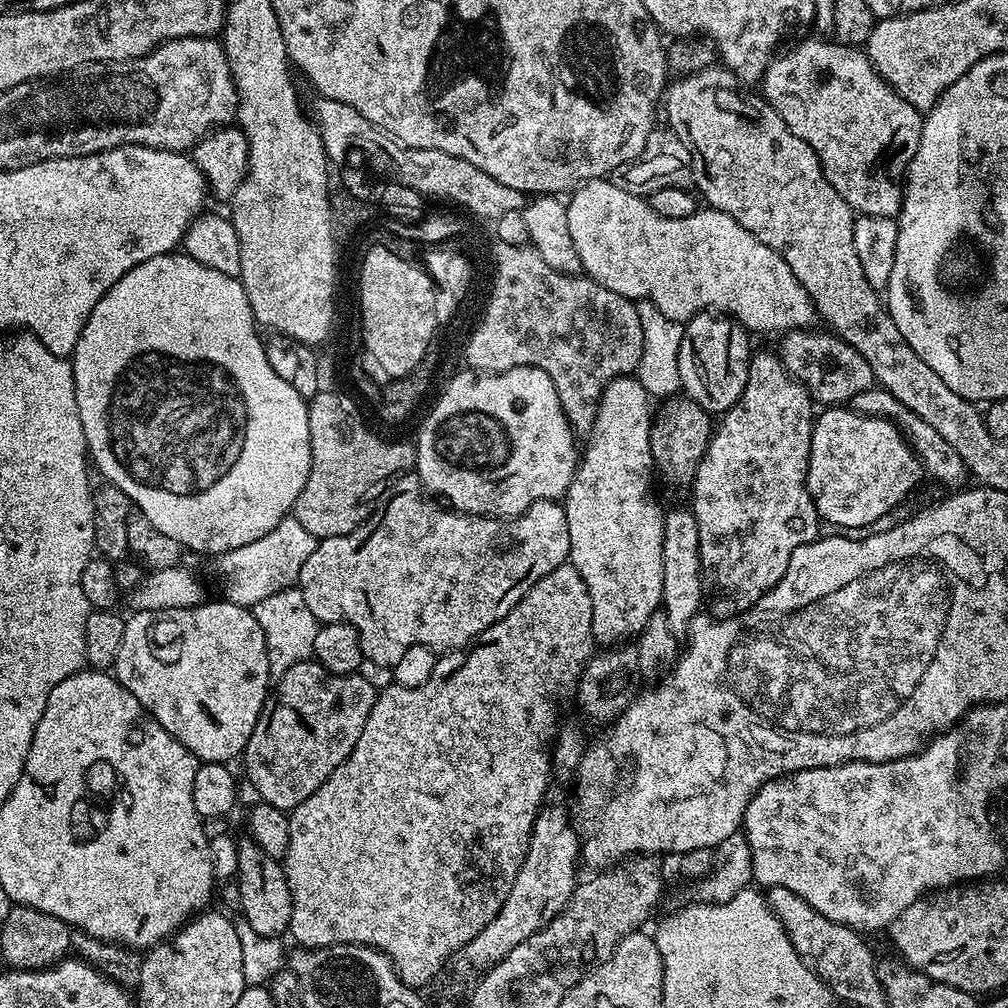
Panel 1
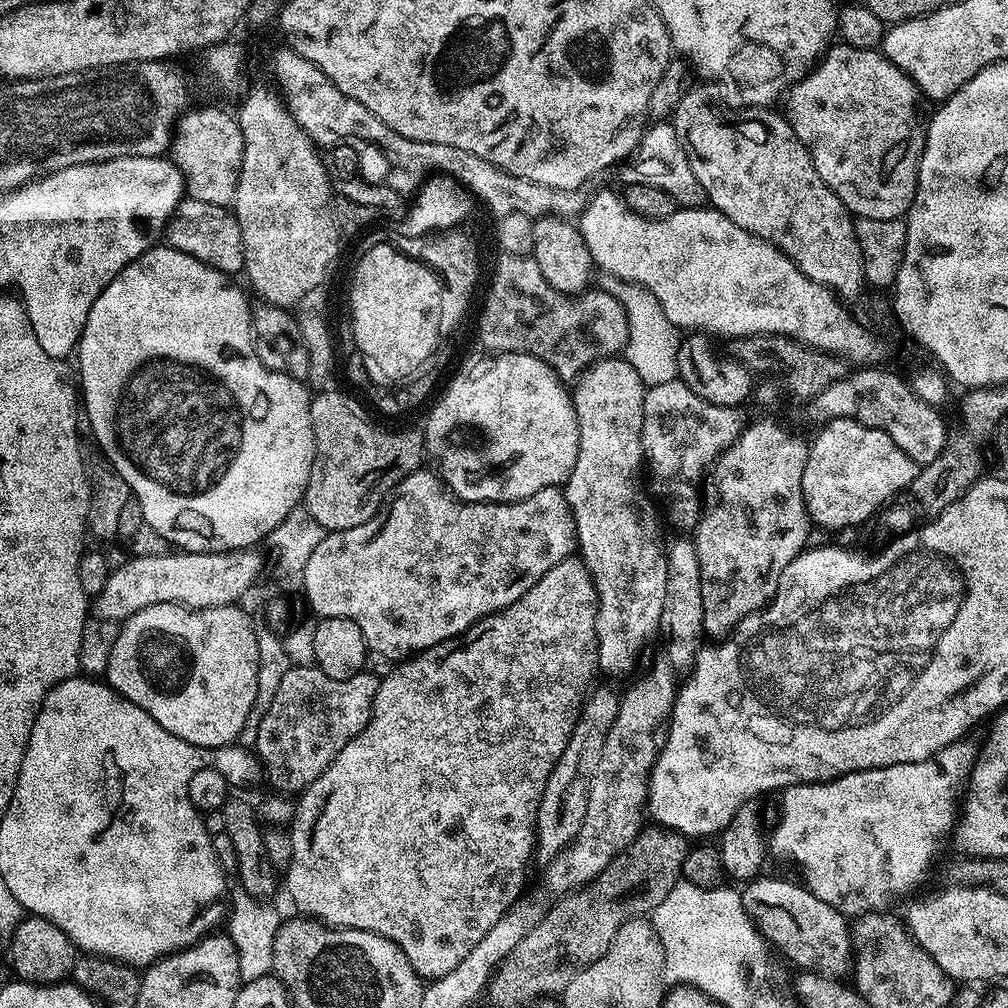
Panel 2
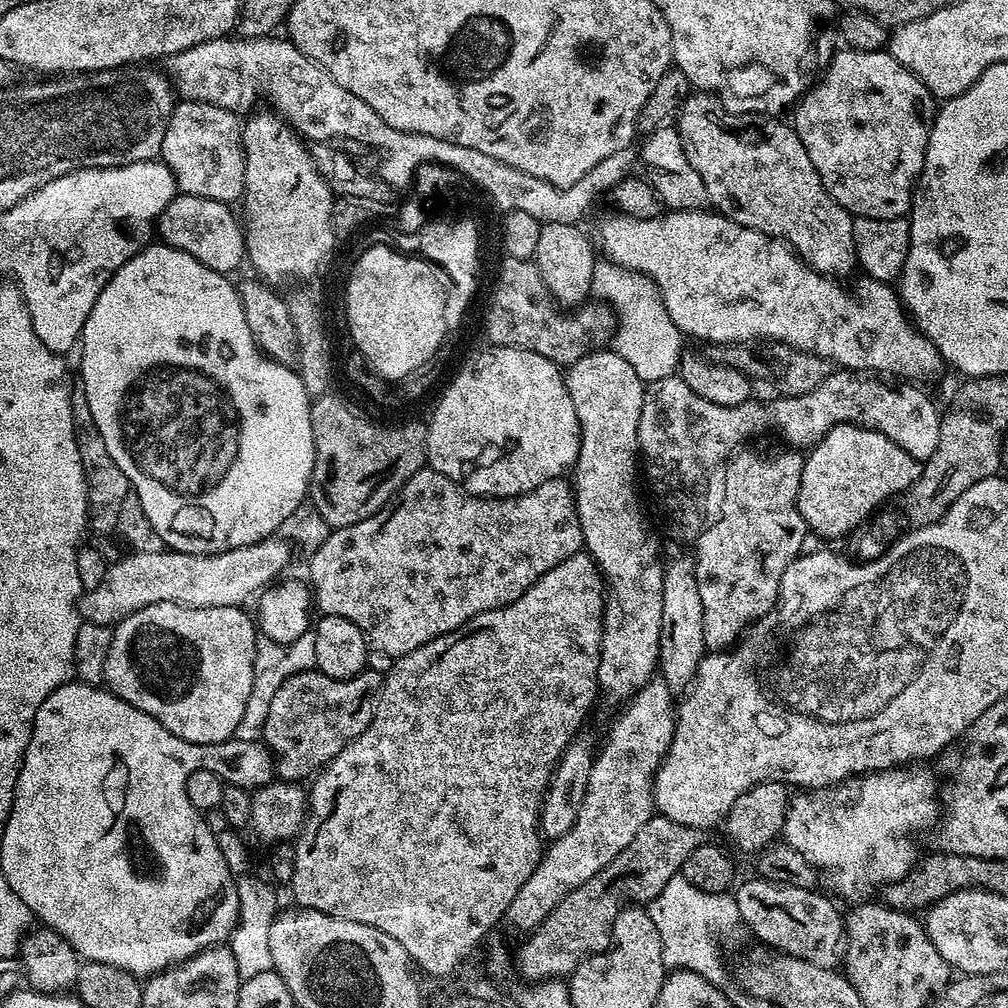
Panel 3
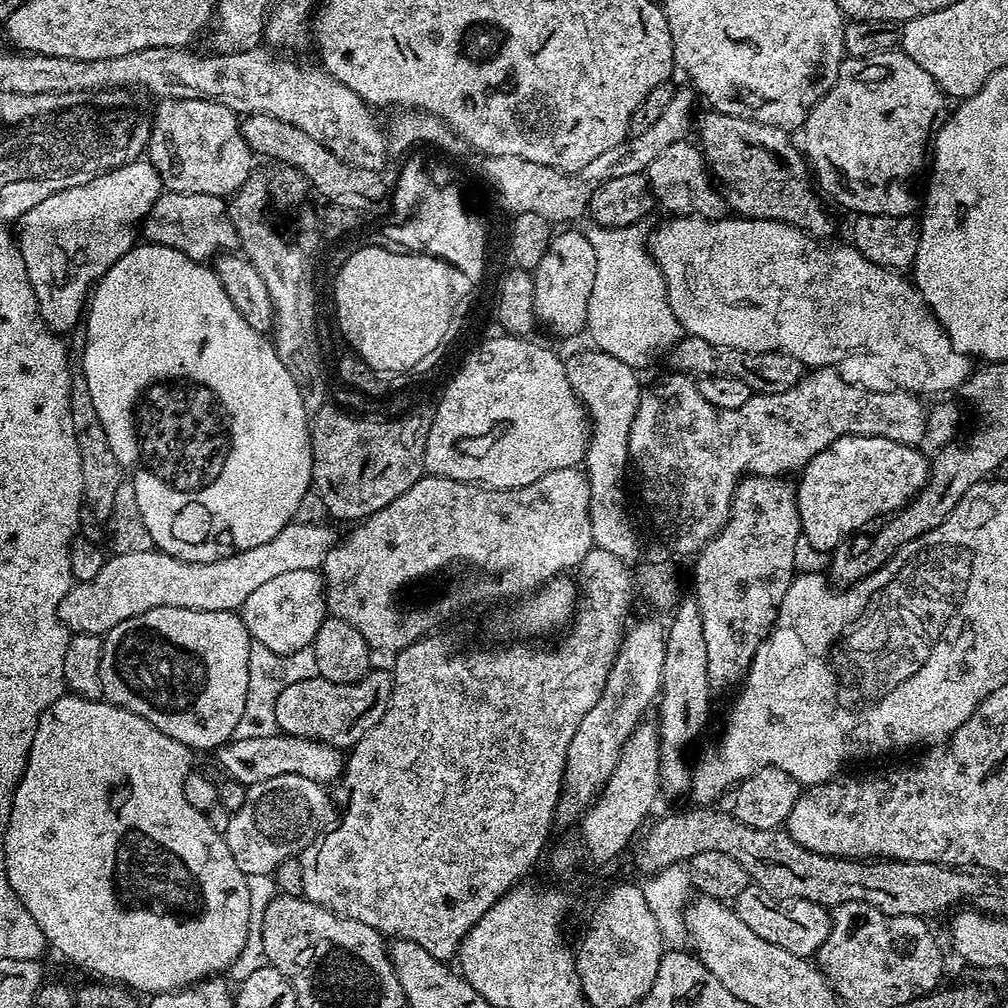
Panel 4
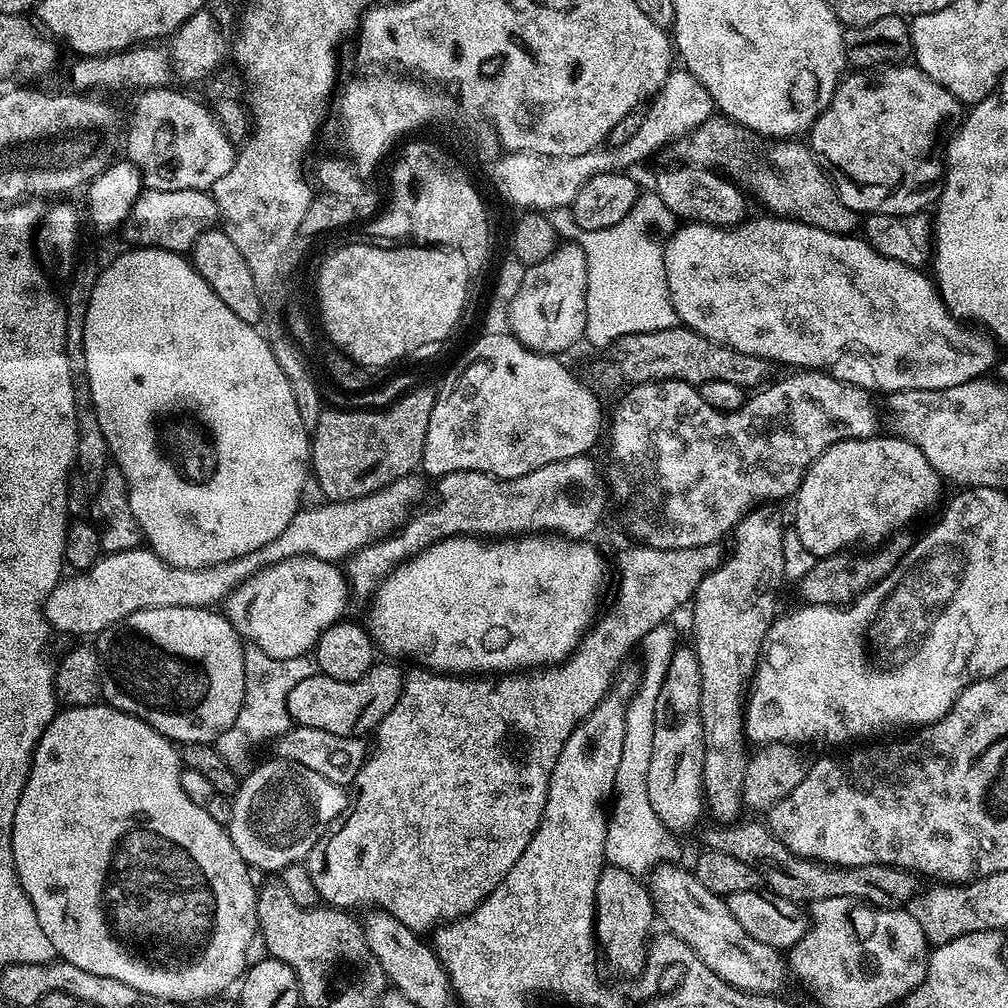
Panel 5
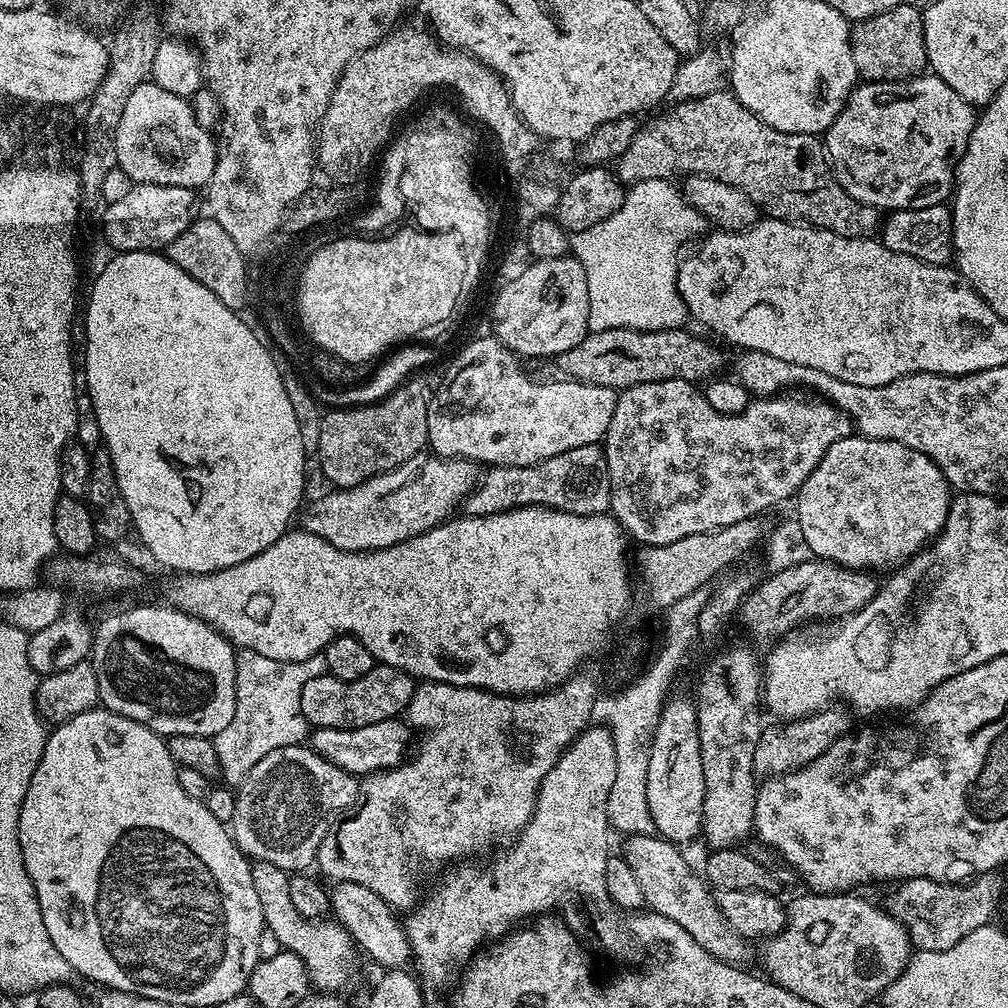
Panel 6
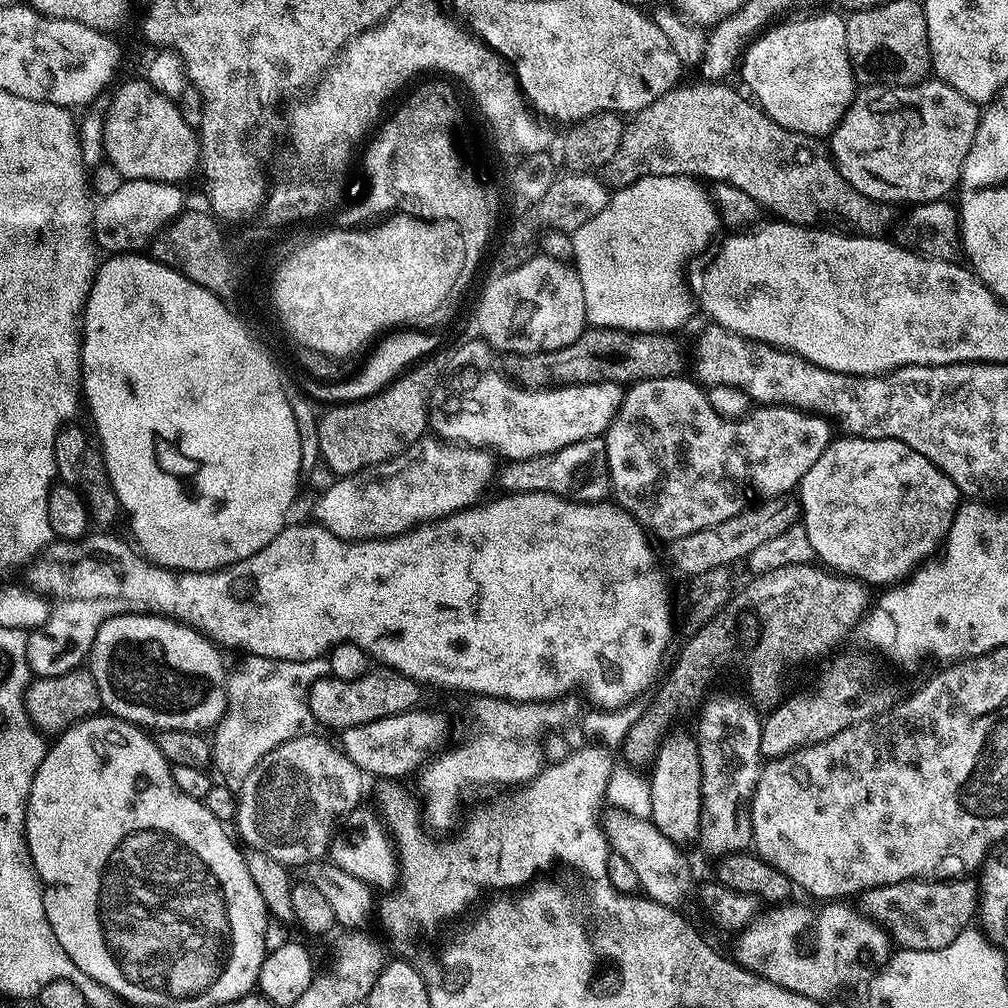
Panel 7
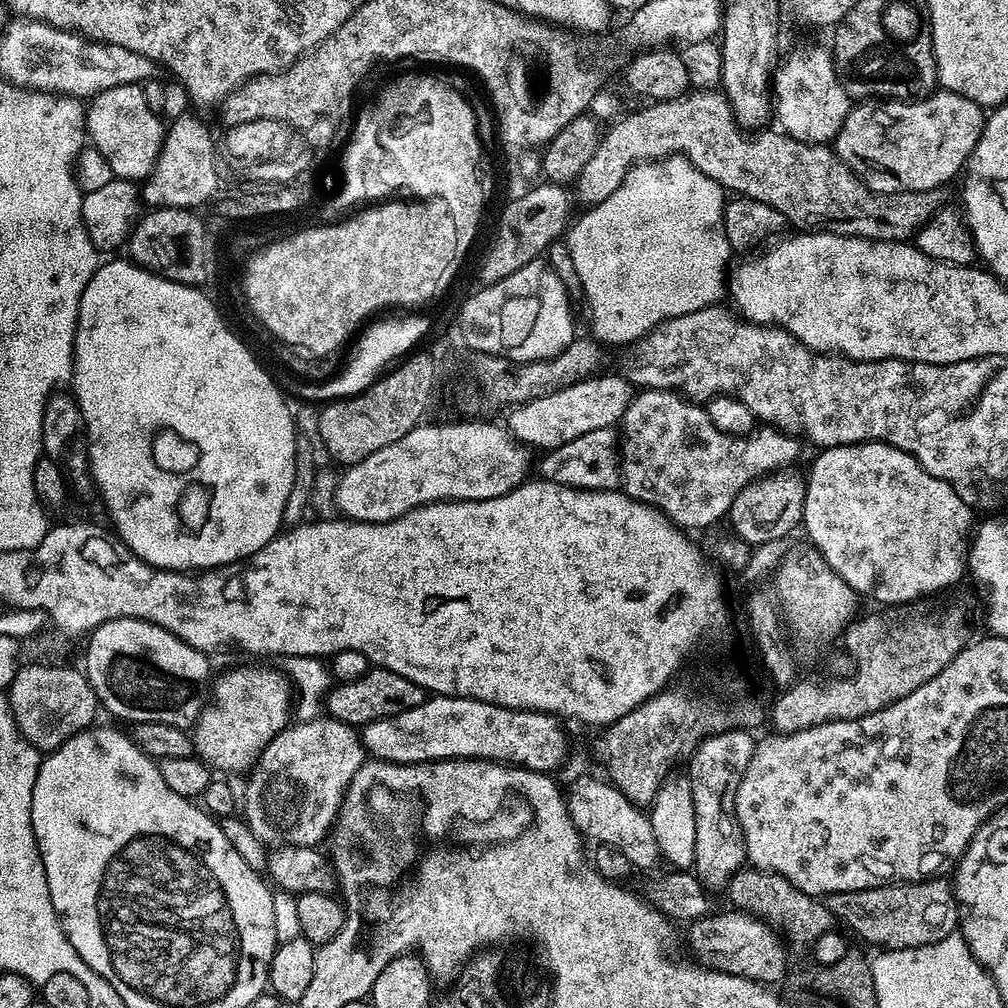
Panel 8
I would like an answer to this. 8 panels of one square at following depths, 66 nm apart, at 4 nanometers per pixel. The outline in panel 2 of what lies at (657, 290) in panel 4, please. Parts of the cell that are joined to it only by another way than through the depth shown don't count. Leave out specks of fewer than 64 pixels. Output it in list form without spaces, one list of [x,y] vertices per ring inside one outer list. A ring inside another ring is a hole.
[[[623,285],[618,297],[620,304],[627,312],[628,346],[625,349],[625,359],[631,362],[638,376],[642,378],[645,387],[661,385],[677,379],[678,350],[682,339],[681,331],[674,326],[661,303],[649,291],[640,285]]]

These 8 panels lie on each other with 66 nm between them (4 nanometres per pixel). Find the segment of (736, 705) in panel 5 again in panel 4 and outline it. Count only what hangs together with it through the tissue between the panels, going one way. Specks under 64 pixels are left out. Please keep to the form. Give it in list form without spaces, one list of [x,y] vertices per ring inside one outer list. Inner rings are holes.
[[[745,476],[737,484],[732,495],[732,509],[728,515],[728,520],[722,526],[722,530],[714,539],[709,540],[703,548],[700,549],[696,560],[696,592],[694,599],[698,602],[698,614],[702,620],[702,639],[706,642],[706,670],[708,671],[708,682],[713,689],[728,688],[739,685],[744,676],[747,675],[748,667],[752,664],[752,658],[756,653],[758,646],[764,641],[772,623],[776,621],[776,611],[782,606],[782,598],[786,598],[786,590],[790,586],[793,575],[796,572],[794,564],[795,544],[802,540],[800,530],[800,515],[796,509],[796,489],[787,479],[779,476]]]

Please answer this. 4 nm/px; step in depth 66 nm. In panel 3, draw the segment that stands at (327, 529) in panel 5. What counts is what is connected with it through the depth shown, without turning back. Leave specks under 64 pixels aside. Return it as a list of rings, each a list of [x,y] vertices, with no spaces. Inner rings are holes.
[[[269,538],[250,546],[216,552],[213,556],[171,550],[154,554],[132,552],[125,560],[113,563],[98,586],[81,595],[80,615],[89,624],[115,626],[130,614],[158,602],[174,602],[191,608],[234,608],[250,599],[252,592],[254,596],[269,587],[281,575],[279,572],[288,564],[288,548],[289,541]]]

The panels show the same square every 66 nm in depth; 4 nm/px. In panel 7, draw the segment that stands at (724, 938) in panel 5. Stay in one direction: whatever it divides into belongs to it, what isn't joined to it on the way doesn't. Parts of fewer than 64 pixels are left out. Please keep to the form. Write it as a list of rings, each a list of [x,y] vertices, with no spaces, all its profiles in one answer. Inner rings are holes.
[[[609,807],[603,813],[602,827],[609,849],[622,854],[622,858],[626,858],[630,866],[634,866],[634,874],[638,874],[640,883],[639,891],[649,900],[676,906],[688,891],[688,895],[693,891],[692,868],[688,865],[687,858],[680,853],[683,851],[672,844],[670,838],[666,838],[666,834],[662,834],[662,830],[652,824],[651,819],[635,817],[622,809]]]

